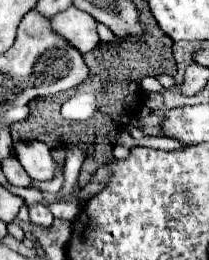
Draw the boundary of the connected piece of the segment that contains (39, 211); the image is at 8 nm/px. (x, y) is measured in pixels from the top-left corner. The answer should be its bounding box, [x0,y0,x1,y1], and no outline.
[29,204,53,228]

